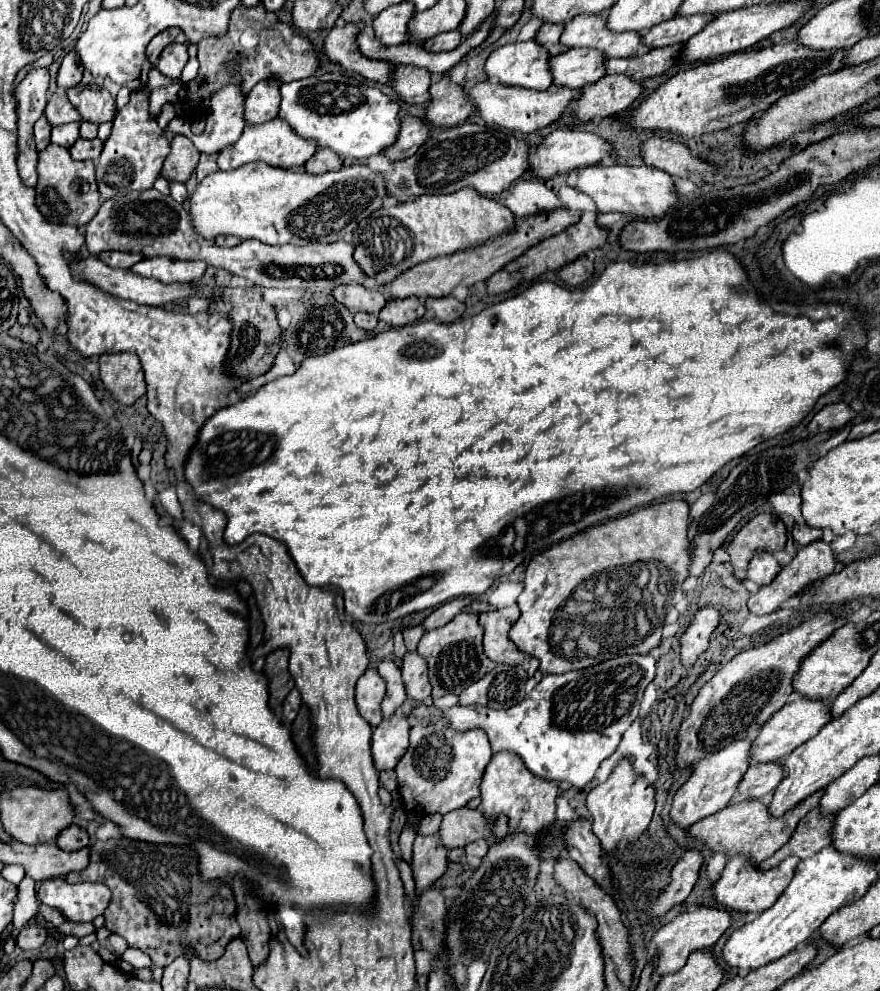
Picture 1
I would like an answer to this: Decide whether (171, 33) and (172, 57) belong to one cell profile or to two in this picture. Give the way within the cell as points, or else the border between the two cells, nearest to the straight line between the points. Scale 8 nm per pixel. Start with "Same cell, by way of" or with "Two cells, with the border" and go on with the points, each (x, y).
Two cells, with the border (156, 64), (159, 61), (161, 52), (163, 52), (163, 50), (166, 49), (166, 47), (169, 46), (169, 44), (172, 44), (175, 41)

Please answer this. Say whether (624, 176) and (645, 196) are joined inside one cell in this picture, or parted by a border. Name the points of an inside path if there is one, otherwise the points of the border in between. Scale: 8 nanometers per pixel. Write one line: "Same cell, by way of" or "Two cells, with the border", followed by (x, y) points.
Same cell, by way of (631, 191)

